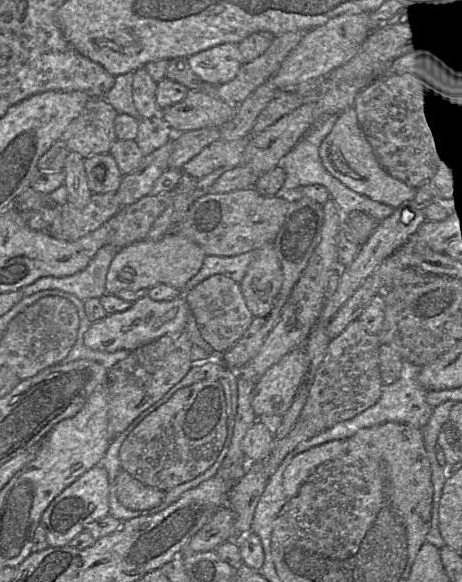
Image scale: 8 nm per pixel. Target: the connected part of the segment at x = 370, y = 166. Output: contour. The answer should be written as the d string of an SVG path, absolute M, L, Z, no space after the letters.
M353 106L339 113L331 131L319 147L324 168L351 190L376 202L397 208L415 198L416 189L391 176L379 163L358 121Z

